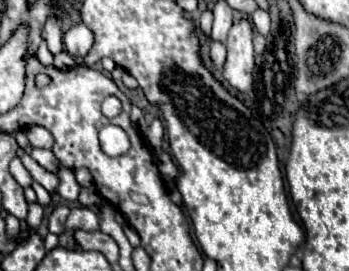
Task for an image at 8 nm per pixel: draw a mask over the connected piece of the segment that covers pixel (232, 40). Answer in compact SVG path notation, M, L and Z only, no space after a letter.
M239 18L227 38L227 60L223 66L225 80L239 92L249 92L253 86L251 72L255 72L253 30L245 18Z

